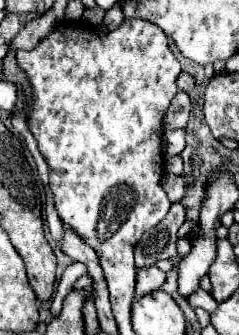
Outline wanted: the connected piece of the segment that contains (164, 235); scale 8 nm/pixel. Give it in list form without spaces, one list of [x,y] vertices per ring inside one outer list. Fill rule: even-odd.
[[[181,202],[171,204],[167,216],[151,230],[147,230],[139,244],[135,244],[135,266],[153,266],[163,258],[177,254],[177,230],[185,222],[185,208]]]

